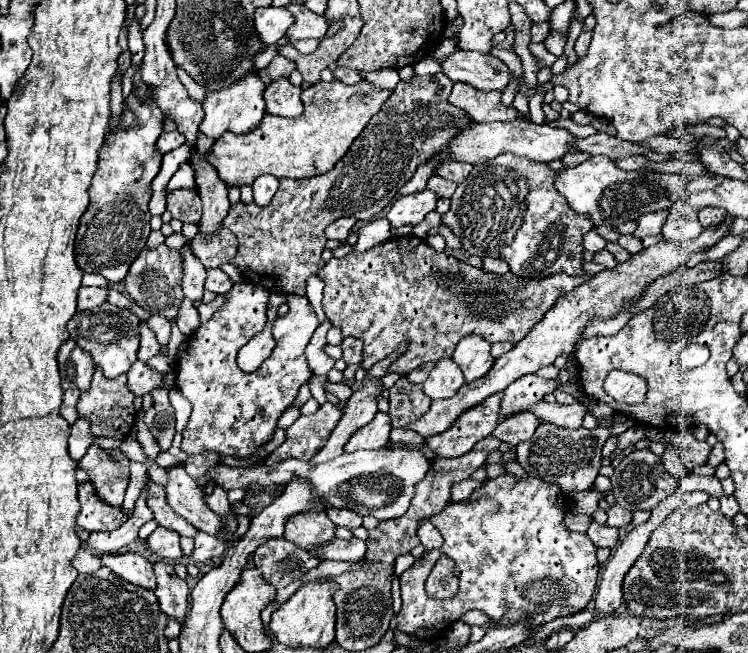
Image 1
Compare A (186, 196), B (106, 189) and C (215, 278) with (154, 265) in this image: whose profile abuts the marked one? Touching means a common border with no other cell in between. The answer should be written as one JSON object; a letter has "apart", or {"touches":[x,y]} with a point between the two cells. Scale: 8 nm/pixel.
{"A":"apart","B":{"touches":[132,262]},"C":"apart"}

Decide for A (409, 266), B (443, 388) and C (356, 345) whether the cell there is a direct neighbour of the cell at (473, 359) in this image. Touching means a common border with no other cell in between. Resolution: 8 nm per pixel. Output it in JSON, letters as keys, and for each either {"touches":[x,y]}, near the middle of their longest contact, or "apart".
{"A":{"touches":[466,336]},"B":{"touches":[459,368]},"C":"apart"}

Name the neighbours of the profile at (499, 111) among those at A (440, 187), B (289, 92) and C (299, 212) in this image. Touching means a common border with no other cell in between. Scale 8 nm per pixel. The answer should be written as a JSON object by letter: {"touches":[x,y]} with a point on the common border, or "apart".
{"A":"apart","B":"apart","C":{"touches":[455,105]}}

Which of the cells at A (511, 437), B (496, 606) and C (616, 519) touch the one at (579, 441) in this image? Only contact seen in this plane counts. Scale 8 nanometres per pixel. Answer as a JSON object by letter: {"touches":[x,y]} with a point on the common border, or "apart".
{"A":{"touches":[530,438]},"B":{"touches":[550,483]},"C":"apart"}

